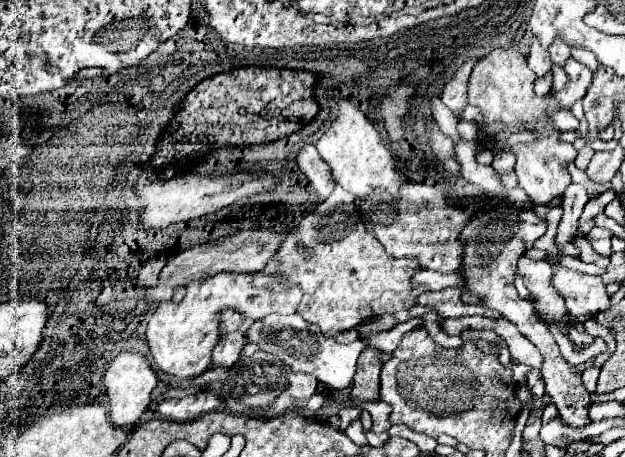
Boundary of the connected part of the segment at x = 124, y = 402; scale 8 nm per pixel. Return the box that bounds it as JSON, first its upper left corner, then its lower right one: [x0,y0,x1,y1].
[104,353,158,427]

